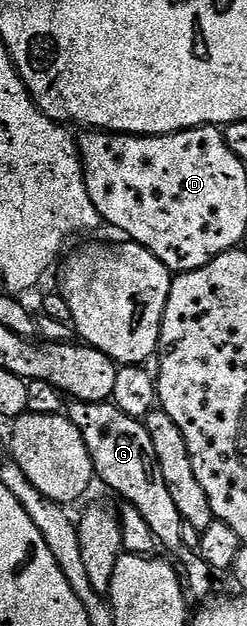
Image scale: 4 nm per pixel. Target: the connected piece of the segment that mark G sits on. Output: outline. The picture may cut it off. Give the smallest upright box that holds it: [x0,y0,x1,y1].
[66,400,212,598]

